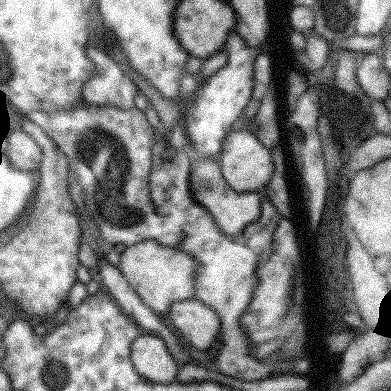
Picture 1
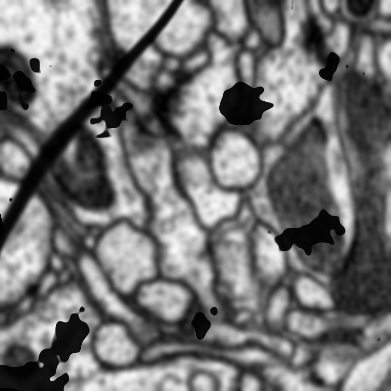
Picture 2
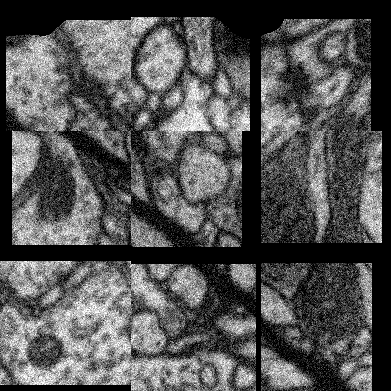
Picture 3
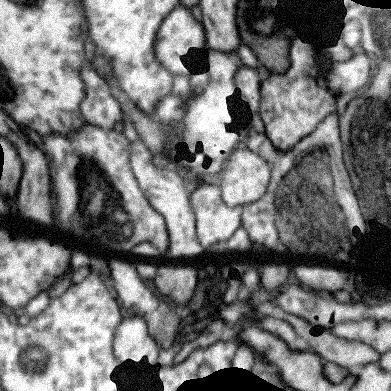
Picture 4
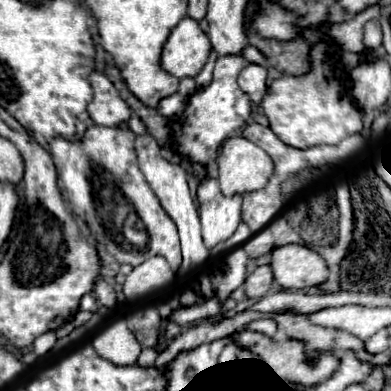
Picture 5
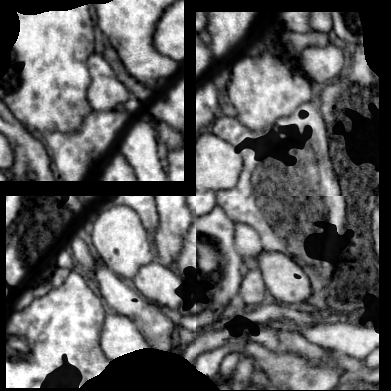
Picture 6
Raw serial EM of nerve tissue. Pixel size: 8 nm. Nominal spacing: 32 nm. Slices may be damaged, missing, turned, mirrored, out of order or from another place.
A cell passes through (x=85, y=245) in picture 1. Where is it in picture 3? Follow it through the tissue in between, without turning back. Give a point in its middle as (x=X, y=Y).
(x=118, y=230)

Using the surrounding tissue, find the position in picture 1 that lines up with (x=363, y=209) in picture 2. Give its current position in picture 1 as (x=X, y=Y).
(x=332, y=190)

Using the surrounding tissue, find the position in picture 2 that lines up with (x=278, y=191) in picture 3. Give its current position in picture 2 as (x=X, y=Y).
(x=302, y=190)

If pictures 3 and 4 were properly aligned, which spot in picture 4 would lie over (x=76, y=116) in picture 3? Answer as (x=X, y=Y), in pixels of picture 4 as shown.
(x=86, y=93)

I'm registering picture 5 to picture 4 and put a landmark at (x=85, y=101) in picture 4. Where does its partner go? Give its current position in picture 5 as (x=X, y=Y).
(x=92, y=103)

